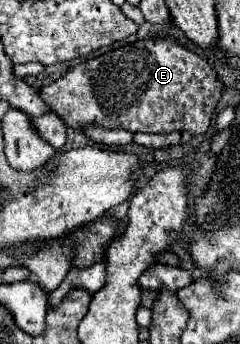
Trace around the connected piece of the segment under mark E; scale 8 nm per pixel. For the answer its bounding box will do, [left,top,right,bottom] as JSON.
[40,38,222,136]

